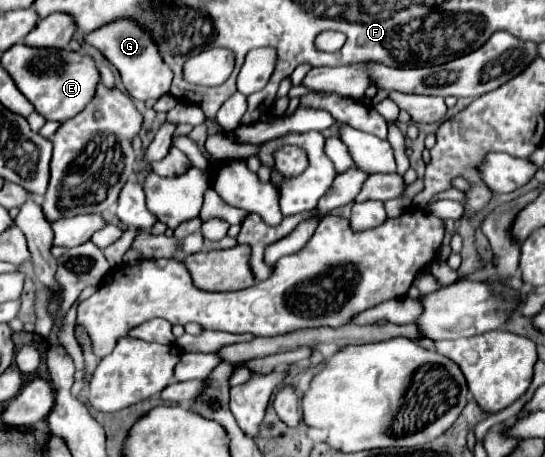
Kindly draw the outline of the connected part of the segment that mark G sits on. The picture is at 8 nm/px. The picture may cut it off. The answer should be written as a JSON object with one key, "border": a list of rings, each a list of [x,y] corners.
{"border":[[[118,19],[116,23],[108,23],[108,27],[100,27],[86,35],[86,43],[94,45],[104,53],[104,57],[120,71],[126,91],[140,101],[158,99],[170,91],[172,83],[172,69],[160,59],[156,43],[152,37],[132,19]]]}

